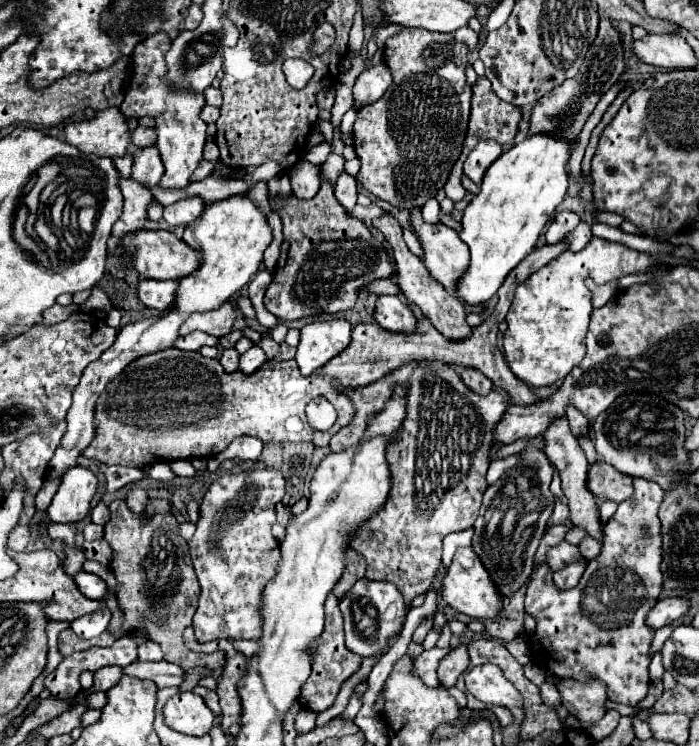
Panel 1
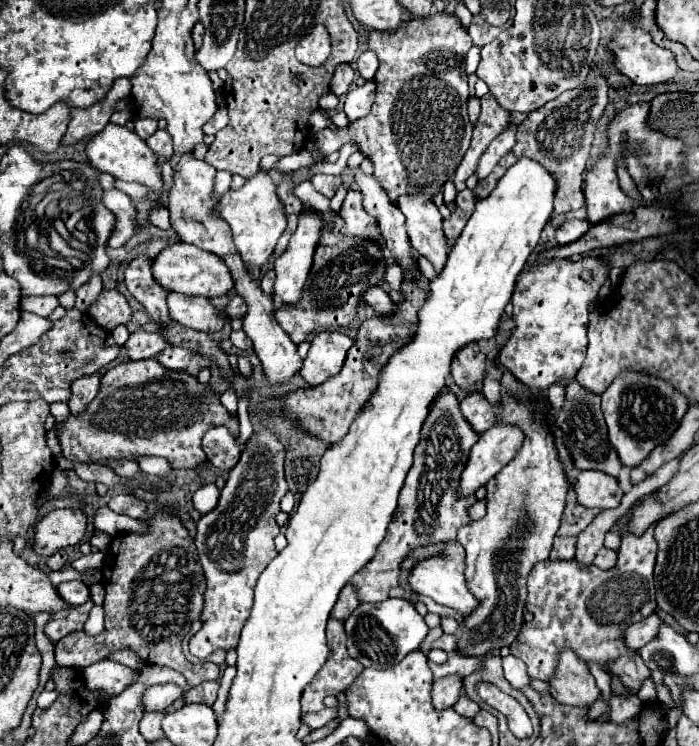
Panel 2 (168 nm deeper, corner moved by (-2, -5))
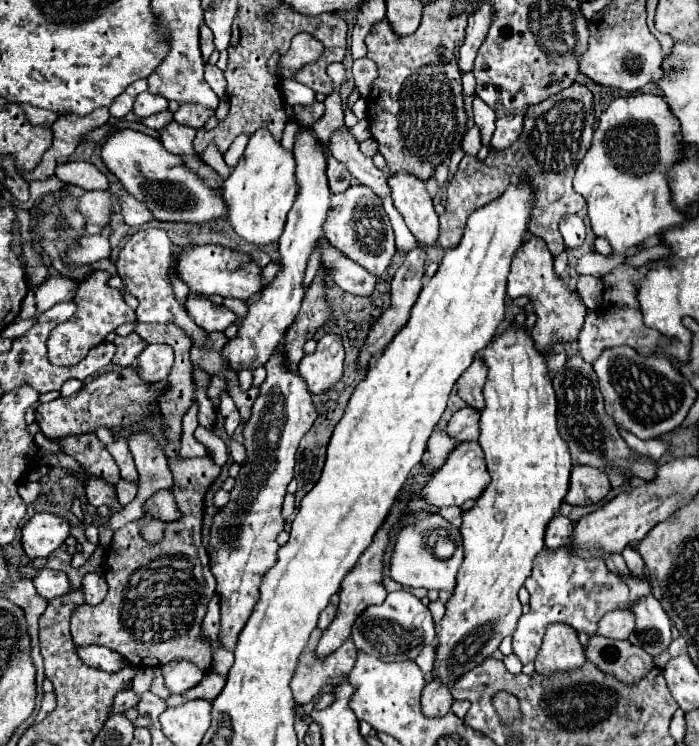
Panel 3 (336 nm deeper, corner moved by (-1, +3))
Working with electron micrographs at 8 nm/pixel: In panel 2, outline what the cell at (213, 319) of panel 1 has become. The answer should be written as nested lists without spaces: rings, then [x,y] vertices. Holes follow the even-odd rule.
[[[134,332],[134,334],[130,334],[130,338],[126,342],[126,350],[128,350],[130,360],[154,358],[168,346],[170,346],[170,342],[164,336],[150,334],[150,332]]]

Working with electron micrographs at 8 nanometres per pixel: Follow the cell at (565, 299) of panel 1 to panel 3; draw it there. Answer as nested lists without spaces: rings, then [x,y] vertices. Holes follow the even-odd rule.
[[[531,236],[519,246],[519,252],[515,252],[511,262],[511,272],[507,276],[507,294],[509,296],[529,296],[535,304],[537,324],[529,334],[535,340],[535,346],[539,352],[547,354],[555,340],[563,340],[563,344],[569,344],[577,338],[583,320],[585,320],[585,306],[577,292],[571,292],[563,286],[561,278],[553,272],[553,256],[547,248],[547,244],[541,238]]]

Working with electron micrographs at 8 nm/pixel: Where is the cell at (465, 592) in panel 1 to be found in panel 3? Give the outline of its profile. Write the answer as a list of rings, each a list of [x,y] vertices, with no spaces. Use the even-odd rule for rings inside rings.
[[[431,514],[429,518],[419,520],[417,524],[409,524],[403,526],[397,536],[395,536],[395,546],[393,546],[393,556],[391,556],[391,568],[389,568],[389,576],[403,584],[403,586],[411,586],[411,588],[427,588],[427,590],[455,590],[455,578],[457,572],[463,564],[463,546],[461,546],[461,536],[457,534],[459,530],[453,528],[443,516],[439,514]],[[435,528],[449,528],[449,534],[455,538],[457,550],[449,560],[439,560],[433,556],[433,552],[429,550],[429,546],[425,544],[427,536],[431,530]]]

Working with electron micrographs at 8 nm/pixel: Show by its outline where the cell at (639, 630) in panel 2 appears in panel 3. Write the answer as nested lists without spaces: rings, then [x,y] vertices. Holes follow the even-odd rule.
[[[615,610],[607,612],[607,616],[599,620],[597,634],[613,640],[627,640],[633,628],[635,628],[635,616],[629,610]]]

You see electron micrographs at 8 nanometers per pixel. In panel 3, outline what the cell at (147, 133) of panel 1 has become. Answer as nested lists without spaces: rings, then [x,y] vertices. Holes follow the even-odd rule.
[[[143,92],[137,100],[135,100],[135,106],[133,106],[133,112],[137,118],[145,118],[145,116],[151,116],[151,114],[157,114],[161,110],[167,108],[167,100],[163,96],[155,96],[151,92]]]

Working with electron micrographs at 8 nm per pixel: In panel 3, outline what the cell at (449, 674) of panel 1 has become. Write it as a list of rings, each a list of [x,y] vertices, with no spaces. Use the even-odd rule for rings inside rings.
[[[431,682],[423,688],[421,694],[421,712],[429,718],[439,718],[445,716],[451,710],[453,696],[449,694],[449,688],[441,682]]]

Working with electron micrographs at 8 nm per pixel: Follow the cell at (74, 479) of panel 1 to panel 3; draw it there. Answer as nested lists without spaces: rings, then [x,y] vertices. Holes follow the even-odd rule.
[[[37,512],[21,530],[23,552],[33,558],[47,558],[69,536],[69,524],[49,512]]]

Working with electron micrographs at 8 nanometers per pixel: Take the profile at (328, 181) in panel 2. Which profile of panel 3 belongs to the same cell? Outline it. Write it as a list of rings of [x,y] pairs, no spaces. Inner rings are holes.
[[[329,156],[329,164],[327,164],[327,178],[329,178],[329,188],[331,192],[343,192],[349,184],[351,184],[351,174],[347,172],[347,168],[343,168],[343,164],[339,164],[333,156]]]

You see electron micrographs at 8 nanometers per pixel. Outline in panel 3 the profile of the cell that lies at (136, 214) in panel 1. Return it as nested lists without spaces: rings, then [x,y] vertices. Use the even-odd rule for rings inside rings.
[[[85,192],[77,204],[79,212],[83,212],[87,224],[85,232],[95,234],[103,230],[111,220],[111,194],[105,192]]]

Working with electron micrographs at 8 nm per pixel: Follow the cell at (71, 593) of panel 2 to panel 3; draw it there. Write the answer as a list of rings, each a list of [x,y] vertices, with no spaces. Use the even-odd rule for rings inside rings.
[[[49,568],[39,570],[39,574],[33,578],[33,584],[35,584],[35,590],[39,592],[39,596],[43,596],[45,600],[53,600],[53,598],[65,596],[71,592],[67,574],[49,570]]]

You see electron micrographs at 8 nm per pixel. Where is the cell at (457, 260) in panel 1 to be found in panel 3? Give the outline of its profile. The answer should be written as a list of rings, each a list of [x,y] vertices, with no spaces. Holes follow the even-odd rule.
[[[397,172],[387,176],[391,198],[395,208],[403,214],[407,228],[419,244],[433,246],[437,242],[439,220],[433,210],[433,200],[425,190],[425,184],[409,172]]]

